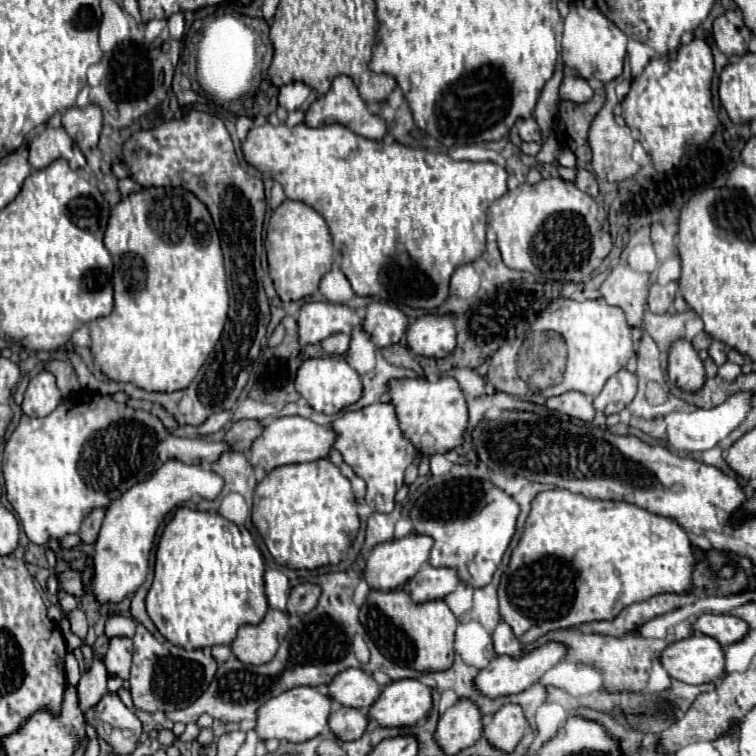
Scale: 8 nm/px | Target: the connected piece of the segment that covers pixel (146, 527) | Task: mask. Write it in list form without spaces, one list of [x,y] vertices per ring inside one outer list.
[[[169,460],[159,470],[155,470],[151,478],[135,484],[135,488],[129,488],[119,500],[113,500],[107,508],[107,516],[103,520],[93,556],[95,576],[91,588],[97,600],[103,604],[119,602],[125,596],[133,594],[145,582],[149,570],[149,554],[153,548],[157,528],[163,522],[163,518],[173,508],[181,506],[193,496],[207,500],[217,498],[221,488],[223,488],[223,478],[217,472],[203,466]]]

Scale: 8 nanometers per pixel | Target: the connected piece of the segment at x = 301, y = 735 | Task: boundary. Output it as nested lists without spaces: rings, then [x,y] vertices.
[[[291,688],[271,700],[267,700],[257,710],[257,724],[255,732],[263,742],[267,740],[287,740],[287,742],[307,742],[315,736],[319,736],[327,728],[327,718],[331,712],[333,700],[327,694],[321,694],[315,688]]]

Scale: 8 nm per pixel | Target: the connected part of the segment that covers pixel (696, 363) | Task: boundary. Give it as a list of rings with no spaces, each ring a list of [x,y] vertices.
[[[677,340],[669,352],[669,380],[685,392],[703,386],[705,368],[689,340]]]

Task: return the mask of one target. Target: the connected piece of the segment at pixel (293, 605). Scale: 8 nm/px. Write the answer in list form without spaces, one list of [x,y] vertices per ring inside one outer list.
[[[299,584],[291,590],[289,594],[289,600],[287,600],[287,608],[285,612],[289,616],[303,616],[307,612],[311,612],[319,600],[319,594],[321,594],[321,588],[315,586],[315,584]]]

